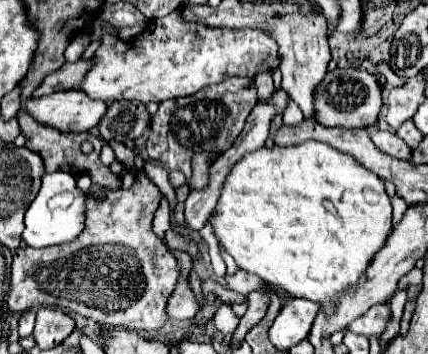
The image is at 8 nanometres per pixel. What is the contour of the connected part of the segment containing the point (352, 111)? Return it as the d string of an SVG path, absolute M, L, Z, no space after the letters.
M335 68L327 72L323 82L315 88L315 120L323 126L345 126L345 128L367 128L371 126L383 108L381 86L365 70Z

